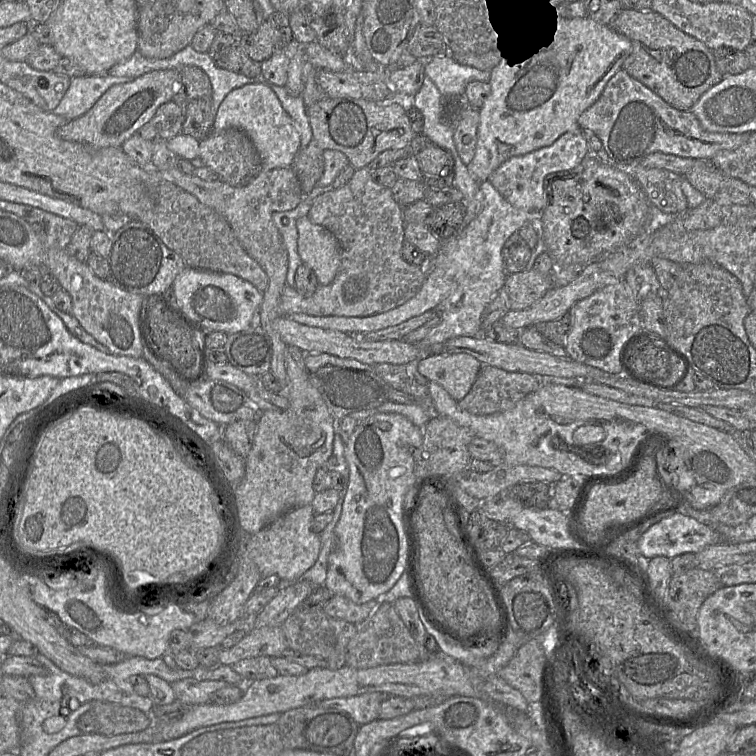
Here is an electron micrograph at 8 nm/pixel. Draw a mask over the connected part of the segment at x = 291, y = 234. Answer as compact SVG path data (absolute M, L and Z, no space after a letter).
M302 200L294 209L274 212L272 220L277 227L284 247L288 254L288 270L286 276L286 284L290 287L295 287L295 275L298 267L302 264L301 258L297 249L298 231L296 221L308 215L311 207L310 200Z

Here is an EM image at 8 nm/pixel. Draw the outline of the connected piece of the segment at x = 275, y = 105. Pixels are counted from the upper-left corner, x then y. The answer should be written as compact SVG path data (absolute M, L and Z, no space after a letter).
M251 83L232 90L222 101L212 128L218 133L230 128L245 132L258 151L264 170L291 167L300 150L300 134L274 91L266 84Z

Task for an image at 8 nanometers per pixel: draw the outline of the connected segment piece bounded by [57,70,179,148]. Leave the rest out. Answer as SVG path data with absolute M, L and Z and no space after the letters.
M156 70L128 83L110 87L84 115L67 121L57 134L66 141L79 142L93 148L121 147L142 126L149 123L157 109L173 100L179 72Z

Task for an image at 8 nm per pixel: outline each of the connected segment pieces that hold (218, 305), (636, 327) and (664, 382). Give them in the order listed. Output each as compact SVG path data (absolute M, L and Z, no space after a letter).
M186 267L175 278L171 288L177 301L177 305L172 304L173 307L201 329L221 331L230 335L251 326L260 326L263 292L240 277Z
M624 280L607 285L581 299L568 311L570 330L564 349L574 361L618 374L621 372L623 348L645 334L640 318L640 305Z
M638 338L624 355L626 364L634 374L661 386L673 387L686 376L682 360L651 339Z

